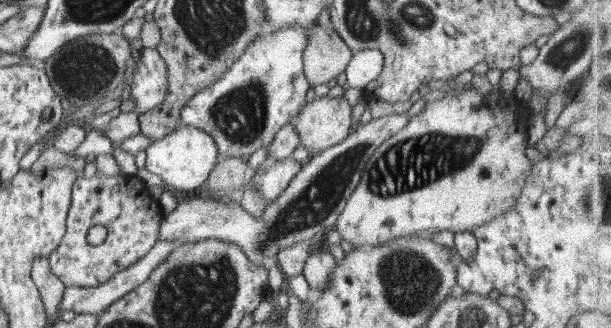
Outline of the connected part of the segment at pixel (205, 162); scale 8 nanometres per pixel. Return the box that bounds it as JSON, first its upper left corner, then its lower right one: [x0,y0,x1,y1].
[144,124,218,196]

